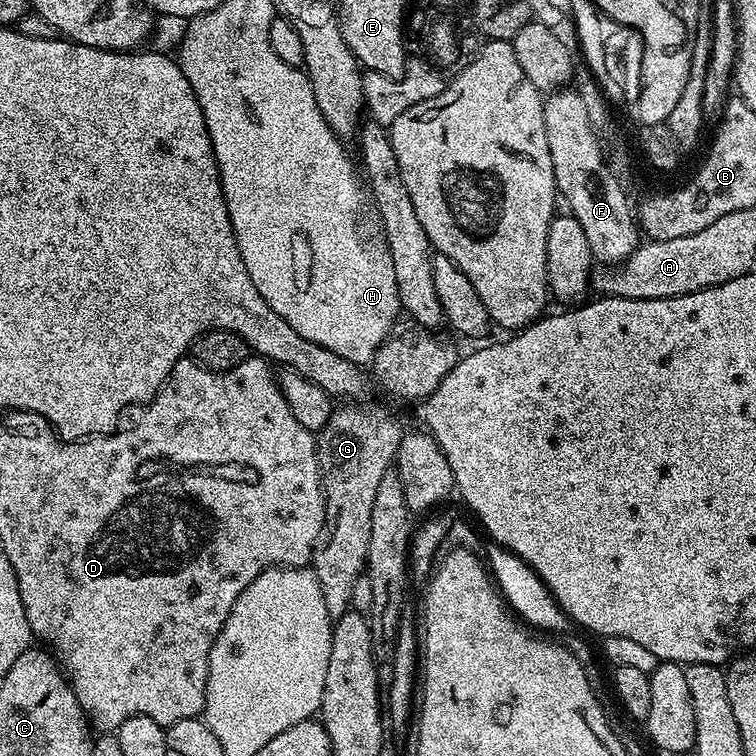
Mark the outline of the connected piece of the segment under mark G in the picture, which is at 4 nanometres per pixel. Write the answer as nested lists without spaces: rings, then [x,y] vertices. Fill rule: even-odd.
[[[356,402],[349,408],[337,407],[328,420],[328,424],[316,436],[316,457],[320,467],[320,487],[324,490],[324,514],[326,517],[326,539],[312,553],[311,569],[316,573],[318,586],[322,586],[322,598],[326,601],[326,610],[335,618],[352,607],[354,582],[365,575],[370,546],[370,513],[374,507],[374,494],[382,474],[386,474],[394,464],[396,451],[400,445],[402,428],[384,408],[359,408]]]

